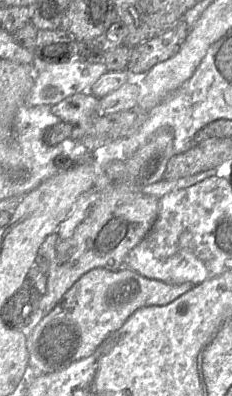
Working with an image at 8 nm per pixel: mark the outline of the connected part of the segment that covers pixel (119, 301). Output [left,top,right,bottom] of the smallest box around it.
[28,266,194,377]

